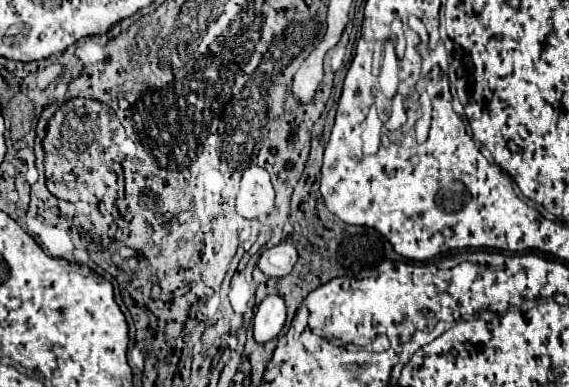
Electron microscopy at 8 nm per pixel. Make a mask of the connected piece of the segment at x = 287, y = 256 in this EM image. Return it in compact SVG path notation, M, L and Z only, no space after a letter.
M280 243L260 255L258 269L268 277L284 277L292 271L298 253L292 243Z

